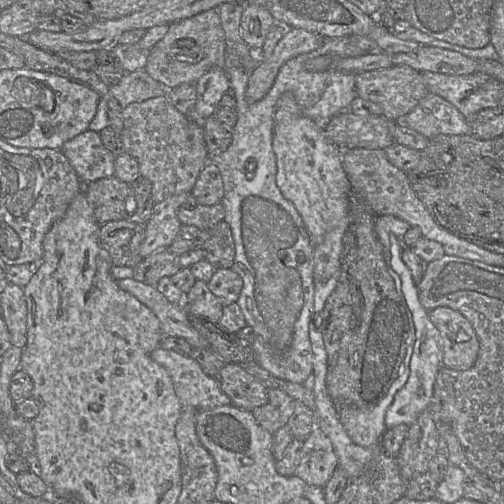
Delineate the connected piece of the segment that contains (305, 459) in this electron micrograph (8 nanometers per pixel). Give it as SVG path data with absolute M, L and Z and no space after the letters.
M315 426L304 440L301 461L294 475L309 486L325 487L337 466L330 439Z

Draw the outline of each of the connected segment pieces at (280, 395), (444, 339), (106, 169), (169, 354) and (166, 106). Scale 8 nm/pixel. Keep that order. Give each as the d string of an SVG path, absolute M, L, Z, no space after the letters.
M279 388L268 389L268 401L252 411L257 423L271 434L285 426L293 413L295 399Z
M437 307L429 317L440 334L443 366L465 371L476 362L479 340L468 319L450 307Z
M88 129L80 133L61 151L83 184L114 175L116 156L104 146L98 132Z
M160 345L151 352L151 358L169 373L175 393L184 408L212 409L231 405L219 381L207 375L190 356Z
M166 95L131 103L123 108L122 117L124 152L137 160L140 176L152 183L152 200L154 204L174 195L191 193L200 172L209 161L202 123L192 120L177 111Z

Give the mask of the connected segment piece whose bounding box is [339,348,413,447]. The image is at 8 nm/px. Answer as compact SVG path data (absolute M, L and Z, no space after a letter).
M406 348L400 373L391 384L385 397L372 409L362 410L352 406L341 407L340 421L350 437L357 445L368 447L379 444L386 431L385 414L390 407L395 394L405 385L409 376L409 364L413 348Z

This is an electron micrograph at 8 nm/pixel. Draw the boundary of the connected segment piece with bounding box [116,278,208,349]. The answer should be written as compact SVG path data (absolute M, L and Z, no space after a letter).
M133 278L116 281L121 289L135 296L153 311L159 319L164 336L183 338L195 349L208 348L207 341L192 326L183 304L170 302L155 286Z

